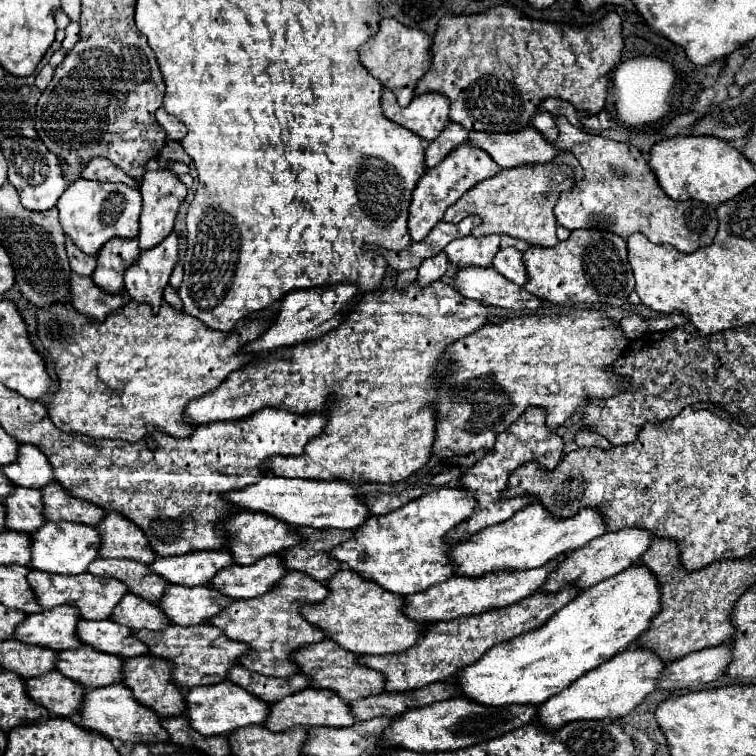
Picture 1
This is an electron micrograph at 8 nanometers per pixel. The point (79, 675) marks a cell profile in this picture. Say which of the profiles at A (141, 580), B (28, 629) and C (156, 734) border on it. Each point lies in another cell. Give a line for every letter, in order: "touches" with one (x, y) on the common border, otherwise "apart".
A: apart
B: touches (71, 648)
C: touches (104, 685)

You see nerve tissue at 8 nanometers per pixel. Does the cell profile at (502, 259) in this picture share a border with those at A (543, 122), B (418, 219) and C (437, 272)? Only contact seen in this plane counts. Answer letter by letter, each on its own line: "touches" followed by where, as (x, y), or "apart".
A: apart
B: apart
C: apart

